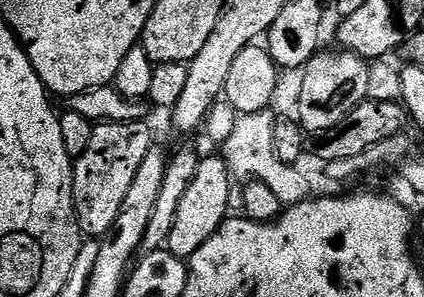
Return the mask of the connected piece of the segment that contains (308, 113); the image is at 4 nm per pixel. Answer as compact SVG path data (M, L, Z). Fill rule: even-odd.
M321 49L302 68L300 79L300 100L296 103L295 114L305 132L323 133L332 131L363 99L368 98L370 89L369 60L352 51Z

